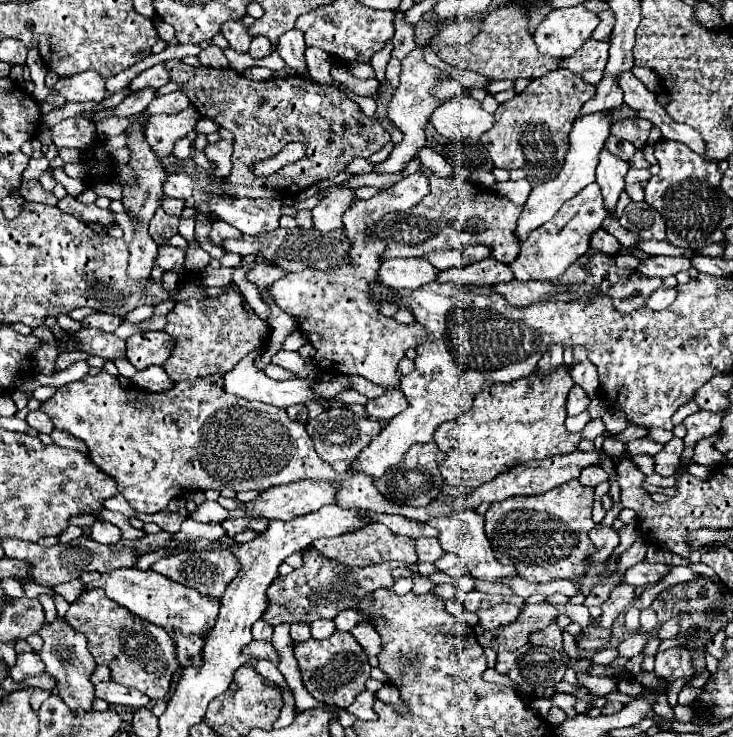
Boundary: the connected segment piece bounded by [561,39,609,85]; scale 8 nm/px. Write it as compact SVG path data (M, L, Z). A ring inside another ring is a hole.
M589 39L573 57L563 59L563 67L569 69L575 75L585 77L589 83L599 83L605 71L607 63L607 51L609 51L609 41L595 41Z

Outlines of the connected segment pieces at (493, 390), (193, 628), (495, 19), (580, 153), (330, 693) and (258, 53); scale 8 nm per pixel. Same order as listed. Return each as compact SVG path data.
M563 363L561 367L555 367L553 371L547 373L535 369L529 377L517 379L515 383L495 383L483 389L475 397L473 407L465 415L461 415L455 421L447 421L439 425L435 431L435 443L447 455L445 461L439 465L443 479L447 479L447 483L455 487L479 487L523 461L545 459L545 457L575 451L581 441L581 435L571 435L563 425L567 417L565 399L567 399L567 391L571 391L573 385L575 381L571 377L571 367Z
M117 569L111 573L101 575L101 589L105 589L107 597L121 607L127 607L131 613L139 615L143 621L155 623L163 627L165 631L177 631L181 629L185 635L203 635L215 625L215 619L219 615L219 599L201 595L195 589L183 587L181 583L175 583L167 579L165 575L157 571L141 571L141 569Z
M507 5L501 7L493 13L489 13L483 19L481 31L477 33L477 37L463 49L453 49L447 47L443 51L439 51L439 55L443 57L445 63L459 67L459 69L467 69L467 71L475 71L481 73L489 79L537 79L543 77L545 73L559 69L559 61L555 57L549 55L541 55L533 43L531 31L527 29L527 15L523 13L523 9L519 5Z
M605 111L605 113L591 113L591 115L583 115L579 117L575 123L573 123L573 129L571 129L571 135L569 135L569 153L565 155L565 165L561 169L561 173L547 181L547 183L541 183L537 187L533 187L525 207L523 207L523 213L519 217L519 225L515 229L517 233L517 239L519 243L535 229L535 227L541 227L543 223L547 223L547 219L551 219L551 215L555 215L555 211L559 211L559 207L575 197L583 187L587 187L589 183L595 181L595 167L599 163L599 153L603 149L603 143L605 139L609 137L609 117L611 117L611 111Z
M335 631L329 639L307 639L295 647L295 659L303 675L303 685L317 701L335 703L341 709L347 709L353 699L365 691L365 681L371 677L369 657L355 643L355 637L347 631Z
M255 37L249 47L249 55L253 59L263 59L263 57L271 55L271 41L267 37Z

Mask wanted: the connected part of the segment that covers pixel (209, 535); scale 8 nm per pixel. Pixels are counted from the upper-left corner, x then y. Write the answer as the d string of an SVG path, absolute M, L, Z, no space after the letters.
M187 517L181 525L181 529L177 533L173 533L173 539L175 541L185 541L185 543L191 543L191 541L197 541L197 539L217 539L225 535L223 527L219 523L199 523L191 517Z

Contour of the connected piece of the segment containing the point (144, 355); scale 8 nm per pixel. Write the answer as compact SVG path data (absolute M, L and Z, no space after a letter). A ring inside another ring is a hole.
M141 331L127 339L127 359L137 369L163 365L171 357L171 347L175 347L175 339L165 331Z

